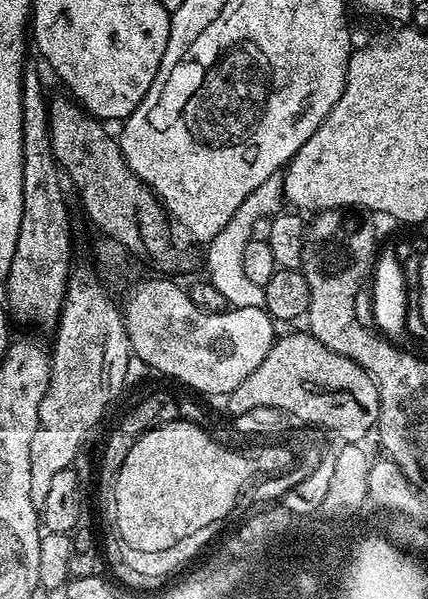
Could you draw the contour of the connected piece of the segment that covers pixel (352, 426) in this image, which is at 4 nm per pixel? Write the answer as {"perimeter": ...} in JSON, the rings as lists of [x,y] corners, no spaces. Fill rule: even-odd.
{"perimeter":[[[301,331],[290,332],[287,336],[279,335],[268,350],[264,362],[260,362],[260,366],[256,366],[256,370],[252,370],[252,374],[248,374],[248,378],[244,378],[244,382],[240,382],[240,386],[236,386],[236,390],[225,397],[224,404],[231,412],[230,416],[235,418],[256,406],[275,407],[303,425],[315,424],[318,427],[315,429],[335,432],[339,441],[362,442],[369,432],[375,431],[382,405],[376,382],[359,364],[328,350],[328,346],[311,336],[309,331]]]}

